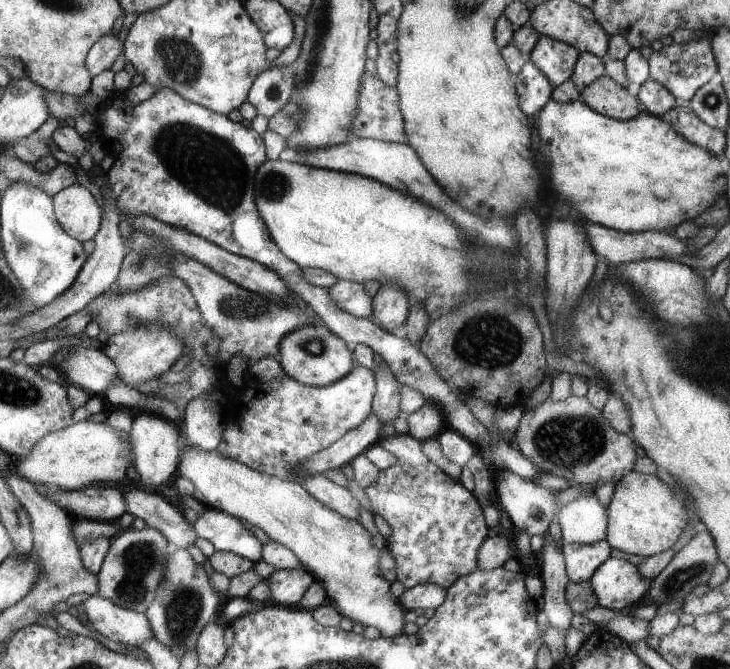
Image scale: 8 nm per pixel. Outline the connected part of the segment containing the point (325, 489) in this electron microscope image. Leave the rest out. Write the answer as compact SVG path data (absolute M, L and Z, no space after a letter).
M326 475L308 476L304 488L316 497L324 506L339 512L346 518L357 521L360 516L360 503L355 495L339 483L328 479Z

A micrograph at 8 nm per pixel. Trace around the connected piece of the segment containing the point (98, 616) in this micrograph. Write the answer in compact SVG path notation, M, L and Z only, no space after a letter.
M90 595L81 605L94 630L114 642L140 648L142 642L154 637L145 613L122 608L100 595Z

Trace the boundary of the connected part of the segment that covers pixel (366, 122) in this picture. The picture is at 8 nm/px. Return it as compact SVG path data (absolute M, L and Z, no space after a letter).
M363 74L362 89L355 117L349 126L349 133L355 138L376 139L389 143L408 145L408 137L403 129L403 113L399 102L399 91L396 87L389 87L380 80L378 75Z

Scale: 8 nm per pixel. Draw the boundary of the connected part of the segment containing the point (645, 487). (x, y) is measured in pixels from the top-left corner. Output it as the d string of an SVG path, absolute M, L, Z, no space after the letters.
M632 471L616 483L607 508L607 537L612 549L653 557L671 549L689 526L689 513L672 488L656 475Z

